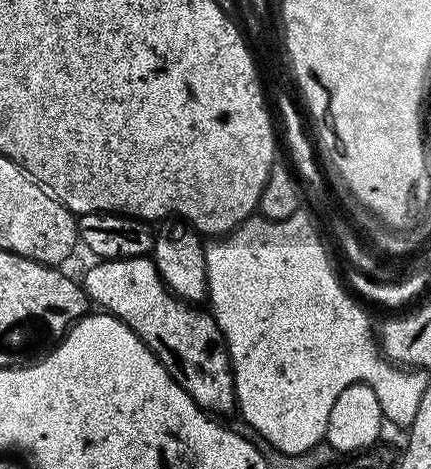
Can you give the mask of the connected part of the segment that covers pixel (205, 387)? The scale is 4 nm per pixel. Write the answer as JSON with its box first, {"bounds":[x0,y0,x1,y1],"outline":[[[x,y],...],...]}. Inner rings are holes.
{"bounds":[80,257,235,416],"outline":[[[153,257],[100,260],[80,281],[87,299],[132,328],[197,406],[214,416],[235,409],[230,354],[213,314],[179,298],[163,282]]]}

